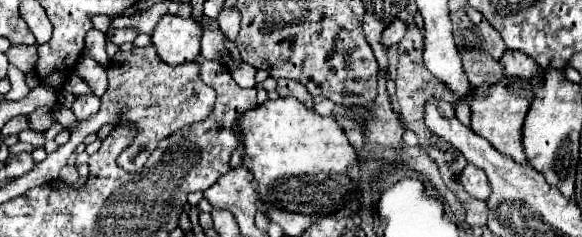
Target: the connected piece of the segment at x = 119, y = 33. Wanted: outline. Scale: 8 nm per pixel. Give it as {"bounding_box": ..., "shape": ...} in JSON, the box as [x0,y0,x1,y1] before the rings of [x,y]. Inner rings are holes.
{"bounding_box":[112,28,140,46],"shape":[[[120,28],[120,30],[114,30],[114,32],[112,32],[112,42],[114,42],[116,46],[120,46],[120,44],[124,44],[124,42],[134,42],[138,34],[140,34],[140,32],[138,32],[136,28]]]}

